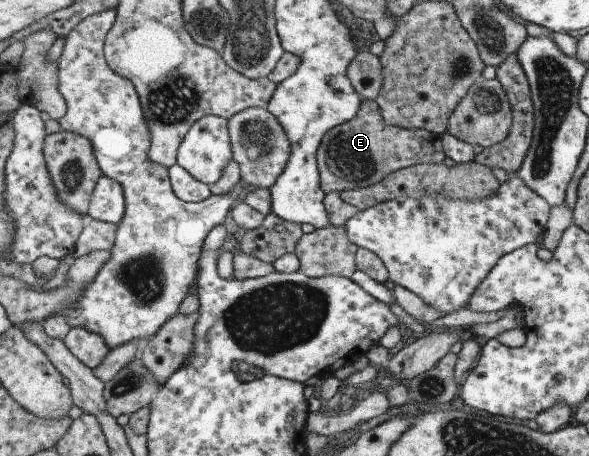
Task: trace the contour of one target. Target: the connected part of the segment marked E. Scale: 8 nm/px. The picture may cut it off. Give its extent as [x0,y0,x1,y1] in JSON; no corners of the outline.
[316,99,445,194]

